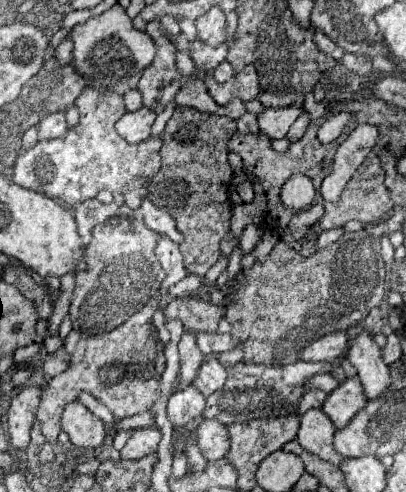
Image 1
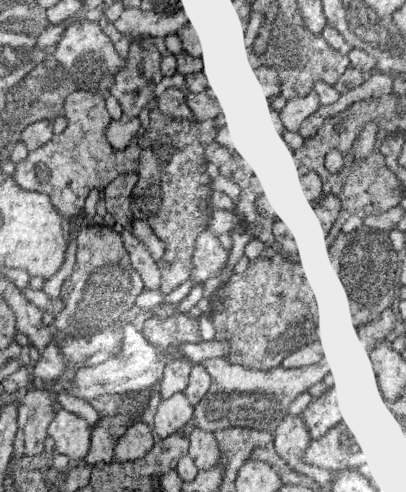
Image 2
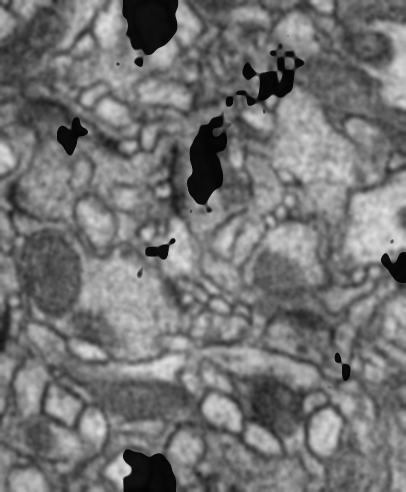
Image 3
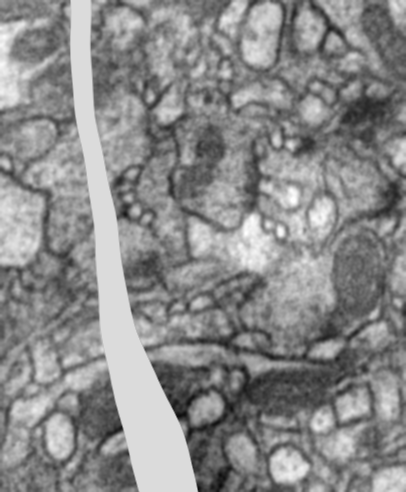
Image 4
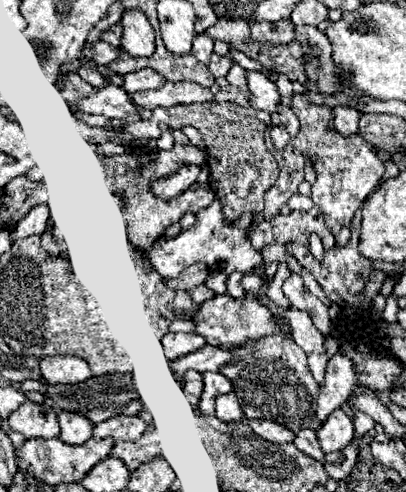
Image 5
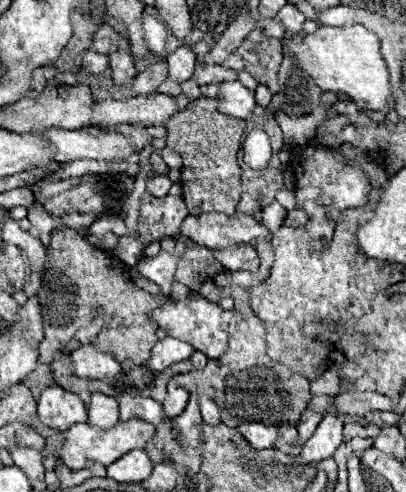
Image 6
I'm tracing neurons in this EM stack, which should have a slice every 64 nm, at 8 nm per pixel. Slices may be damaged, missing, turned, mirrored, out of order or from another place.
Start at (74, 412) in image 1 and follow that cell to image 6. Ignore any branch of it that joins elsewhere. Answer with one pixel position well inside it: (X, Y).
(328, 435)

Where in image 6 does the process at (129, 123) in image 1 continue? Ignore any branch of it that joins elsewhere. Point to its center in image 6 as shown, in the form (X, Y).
(234, 101)

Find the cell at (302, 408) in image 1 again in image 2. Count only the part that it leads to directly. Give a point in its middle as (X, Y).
(301, 402)

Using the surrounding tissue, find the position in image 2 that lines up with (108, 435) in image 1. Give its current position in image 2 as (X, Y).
(99, 439)

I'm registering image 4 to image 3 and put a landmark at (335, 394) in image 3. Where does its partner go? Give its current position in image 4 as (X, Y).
(49, 398)

